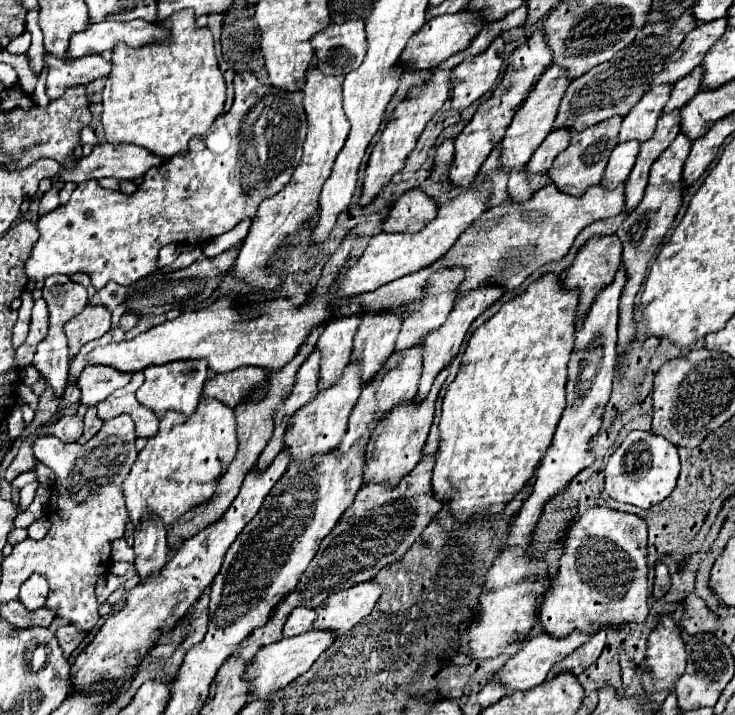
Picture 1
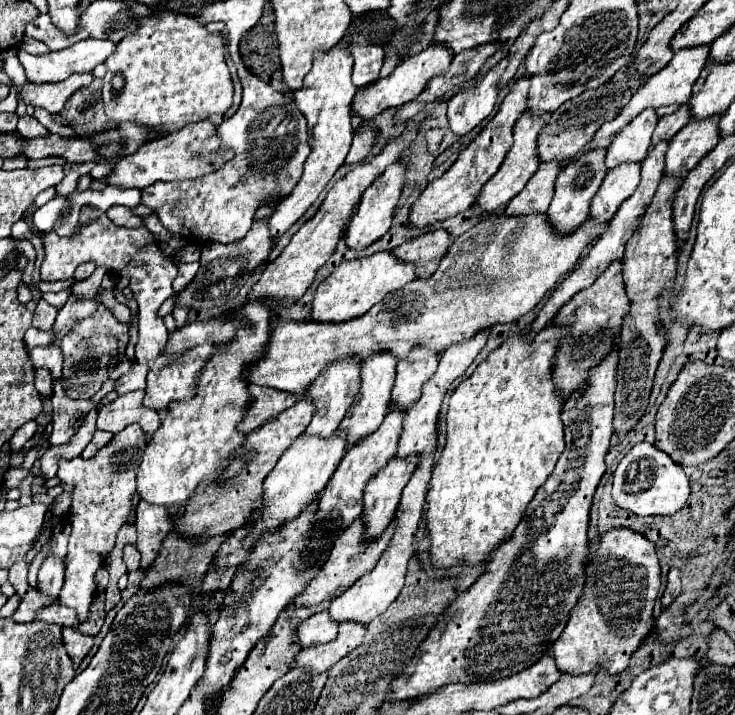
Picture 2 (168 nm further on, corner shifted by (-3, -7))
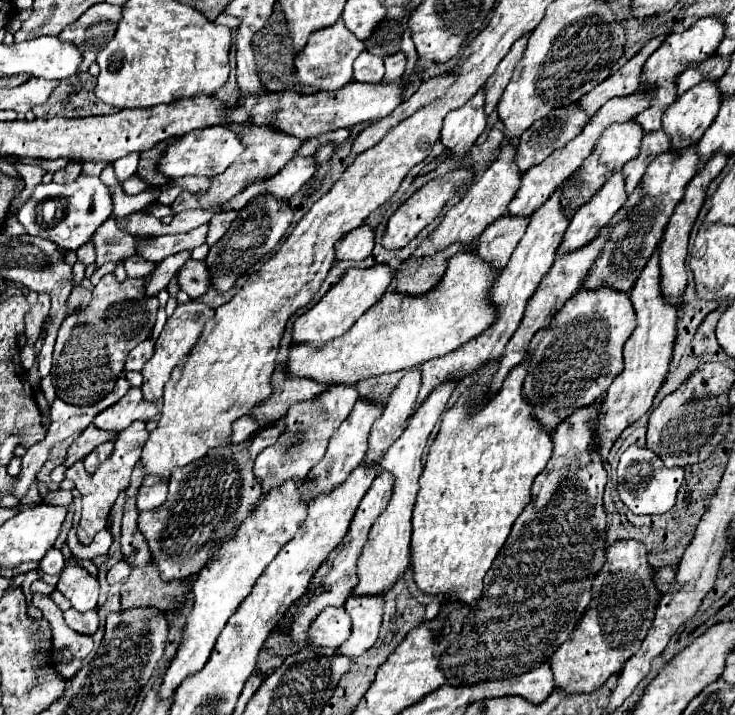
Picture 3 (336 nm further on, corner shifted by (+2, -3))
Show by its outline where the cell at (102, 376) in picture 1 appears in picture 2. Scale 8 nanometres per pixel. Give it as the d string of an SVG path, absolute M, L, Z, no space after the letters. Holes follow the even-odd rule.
M134 364L134 368L128 374L120 376L116 380L116 386L114 386L116 394L122 396L122 394L134 392L134 390L144 390L146 388L146 372L148 372L148 366L146 364L144 366Z

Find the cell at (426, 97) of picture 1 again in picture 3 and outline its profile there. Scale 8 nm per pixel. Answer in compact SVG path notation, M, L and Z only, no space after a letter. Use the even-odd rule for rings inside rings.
M363 224L359 230L353 230L351 234L345 234L343 240L335 244L335 260L353 260L363 262L371 256L375 242L375 232Z

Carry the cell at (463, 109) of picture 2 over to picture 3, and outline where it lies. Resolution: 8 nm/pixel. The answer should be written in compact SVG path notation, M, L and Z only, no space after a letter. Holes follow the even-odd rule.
M479 90L471 102L447 114L441 130L441 142L451 152L453 160L463 160L485 130L483 102L483 90Z

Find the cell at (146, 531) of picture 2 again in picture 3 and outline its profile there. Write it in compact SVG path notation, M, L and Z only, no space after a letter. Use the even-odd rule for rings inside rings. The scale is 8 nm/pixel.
M147 474L143 480L143 486L139 488L137 510L145 512L145 510L155 510L157 506L161 506L167 496L167 484L169 480L159 478L155 474Z

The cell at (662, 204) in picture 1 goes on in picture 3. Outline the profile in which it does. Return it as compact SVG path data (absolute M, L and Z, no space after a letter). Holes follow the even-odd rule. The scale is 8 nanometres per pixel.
M659 250L651 256L647 266L643 268L643 274L639 276L635 288L631 290L631 302L637 312L637 328L633 330L631 338L625 342L625 368L623 372L613 380L613 384L607 390L607 396L601 402L601 410L595 424L595 444L601 460L607 458L611 446L621 436L621 432L637 422L653 404L653 398L657 390L661 388L667 372L669 362L673 354L673 342L677 336L675 324L677 324L677 310L675 306L669 306L661 292L659 292Z

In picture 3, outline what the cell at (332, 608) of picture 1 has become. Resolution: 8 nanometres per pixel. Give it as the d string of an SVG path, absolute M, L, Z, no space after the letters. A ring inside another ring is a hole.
M447 382L447 386L441 386L439 390L435 390L435 394L415 410L415 414L409 420L407 430L401 434L401 438L397 442L391 444L391 448L383 456L383 462L381 462L383 470L387 470L395 476L393 496L389 500L387 510L373 524L367 544L359 556L359 564L357 564L359 566L359 586L353 590L355 594L385 594L397 582L397 578L409 568L411 512L413 512L413 504L415 504L415 498L419 492L419 476L423 472L421 456L423 456L427 438L429 438L431 430L435 428L441 412L445 410L453 388L455 388L455 382Z

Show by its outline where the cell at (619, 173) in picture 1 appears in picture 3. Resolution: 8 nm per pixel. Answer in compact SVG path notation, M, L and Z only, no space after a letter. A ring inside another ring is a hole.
M617 172L607 180L607 184L603 184L603 190L599 190L599 194L595 194L595 198L591 198L591 202L587 202L587 206L583 206L575 218L571 218L557 256L575 252L595 240L599 230L611 222L611 218L623 208L625 202L627 192L623 186L623 174Z

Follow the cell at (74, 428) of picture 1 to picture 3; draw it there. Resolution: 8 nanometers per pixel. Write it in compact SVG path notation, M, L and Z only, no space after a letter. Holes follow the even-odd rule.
M91 424L91 426L87 426L85 432L71 444L65 464L71 466L71 464L83 460L87 454L91 454L99 444L103 444L103 442L115 442L117 438L119 438L119 432L105 432L105 430L99 430L97 426Z

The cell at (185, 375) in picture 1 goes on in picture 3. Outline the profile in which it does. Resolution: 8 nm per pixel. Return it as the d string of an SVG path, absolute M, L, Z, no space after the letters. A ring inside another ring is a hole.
M187 302L187 304L181 304L175 308L175 312L167 318L167 324L159 336L159 340L155 342L155 352L151 359L145 364L145 368L141 370L143 376L143 383L141 390L143 390L143 396L149 400L149 402L155 402L163 396L163 386L171 374L171 370L179 364L179 360L191 352L191 348L195 346L195 342L199 340L201 332L203 332L203 326L207 322L207 318L213 314L213 308L203 304L203 302Z

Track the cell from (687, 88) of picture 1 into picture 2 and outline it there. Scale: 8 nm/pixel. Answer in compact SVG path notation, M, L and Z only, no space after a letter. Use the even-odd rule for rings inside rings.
M688 102L686 104L680 104L680 108L668 116L662 116L654 134L652 134L652 146L660 140L670 140L682 126L686 126L690 122L690 106Z

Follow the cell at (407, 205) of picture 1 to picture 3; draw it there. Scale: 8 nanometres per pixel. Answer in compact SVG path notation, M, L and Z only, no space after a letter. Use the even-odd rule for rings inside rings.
M451 244L447 250L439 250L439 254L431 256L431 258L423 258L423 262L415 262L415 270L411 276L401 276L395 274L395 282L397 282L397 290L399 294L409 294L409 296L419 296L419 294L427 294L427 290L433 290L443 278L445 270L447 270L447 262L459 252L463 250L463 244Z

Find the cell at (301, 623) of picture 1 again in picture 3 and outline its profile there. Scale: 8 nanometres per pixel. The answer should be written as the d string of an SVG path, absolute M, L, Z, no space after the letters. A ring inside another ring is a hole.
M325 608L311 624L311 646L341 646L351 634L351 618L345 608Z

